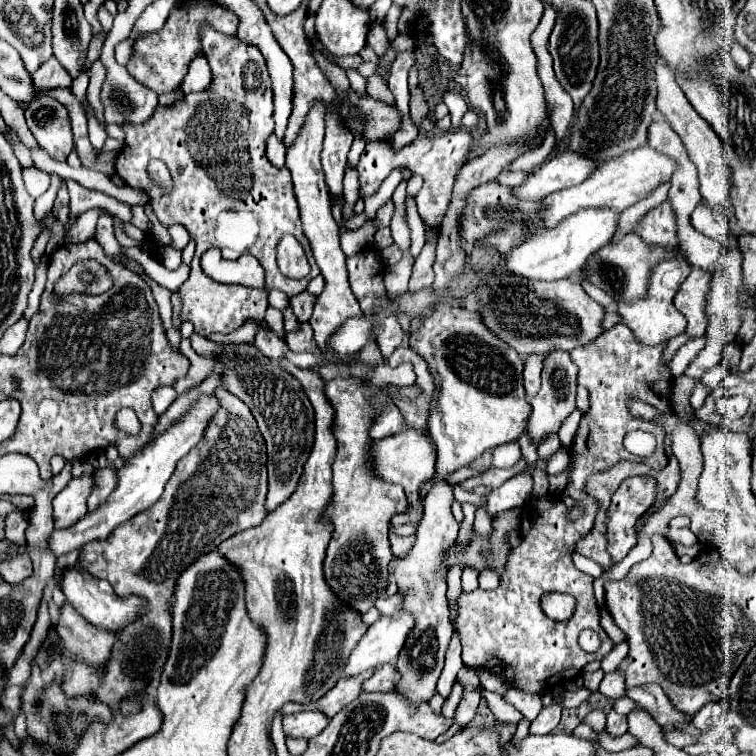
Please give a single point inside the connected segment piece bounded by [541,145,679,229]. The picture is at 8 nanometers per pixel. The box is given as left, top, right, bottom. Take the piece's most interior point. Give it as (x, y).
(619, 183)

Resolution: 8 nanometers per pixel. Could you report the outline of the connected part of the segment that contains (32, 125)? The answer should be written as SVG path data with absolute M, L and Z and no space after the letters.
M51 97L33 99L25 109L25 121L35 141L55 161L65 161L73 151L73 133L67 109Z

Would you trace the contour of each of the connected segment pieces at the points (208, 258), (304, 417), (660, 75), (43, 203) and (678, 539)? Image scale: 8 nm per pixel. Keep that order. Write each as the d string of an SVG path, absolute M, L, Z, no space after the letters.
M209 249L201 257L201 267L209 277L213 277L219 283L239 283L257 289L265 289L266 286L263 267L248 253L235 261L229 261L221 257L219 249Z
M251 343L241 345L227 345L215 357L213 371L221 367L221 381L227 391L239 397L245 405L249 405L259 431L267 445L267 473L269 473L269 491L267 491L267 513L271 513L277 505L287 501L297 481L303 473L303 465L309 457L313 445L313 407L301 387L301 383L289 375L283 367L279 367L269 357L263 357Z
M661 55L655 65L655 81L657 81L657 111L669 121L671 129L681 137L681 141L689 153L689 159L695 163L695 167L699 171L699 185L701 185L703 201L707 203L707 207L713 211L713 215L717 219L725 219L727 223L733 223L735 217L731 213L731 189L733 189L731 167L725 165L723 145L719 141L719 135L711 129L711 125L707 125L707 121L703 121L695 113L695 109L687 101L685 93L677 85L675 75L671 73L671 69L667 69L667 65L663 65Z
M51 173L50 178L51 184L49 189L45 191L45 195L41 195L41 197L35 201L35 217L39 219L41 229L43 229L43 217L45 217L45 213L53 207L53 201L55 201L57 191L59 191L59 187L61 187L61 179L57 173Z
M669 527L667 537L673 543L681 543L681 545L693 545L693 543L697 543L697 537L693 535L691 529L673 529L673 527Z

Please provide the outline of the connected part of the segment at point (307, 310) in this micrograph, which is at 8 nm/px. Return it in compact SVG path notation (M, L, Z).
M307 289L301 291L299 295L295 295L295 297L289 299L289 305L293 307L293 311L295 311L295 315L297 315L299 321L307 321L307 319L311 317L311 313L313 313L313 305L315 305L315 299L317 299L317 297L315 297L313 293L309 293Z

